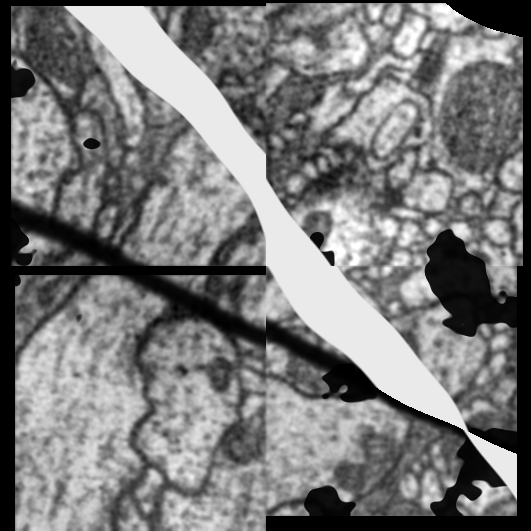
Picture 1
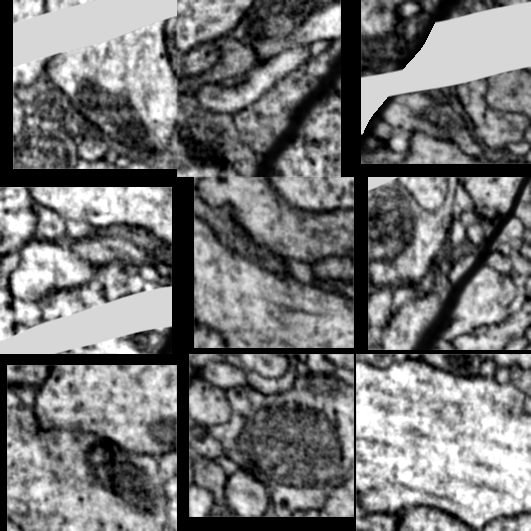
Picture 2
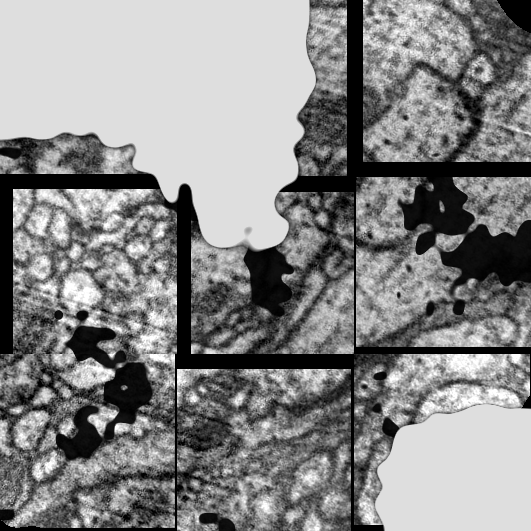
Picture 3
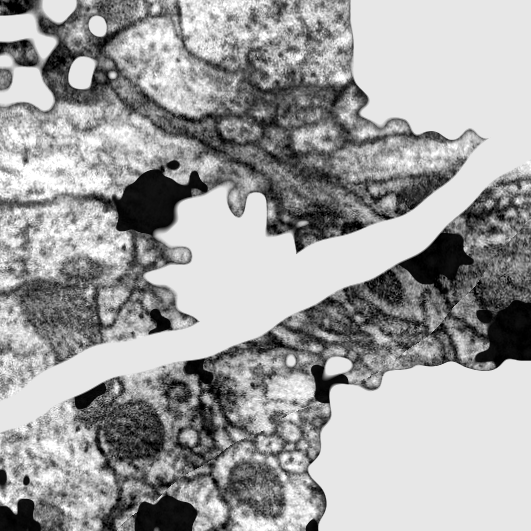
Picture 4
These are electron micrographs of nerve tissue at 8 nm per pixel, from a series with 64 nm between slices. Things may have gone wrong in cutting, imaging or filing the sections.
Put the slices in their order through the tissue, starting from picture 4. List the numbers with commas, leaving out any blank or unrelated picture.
4, 3, 2, 1

